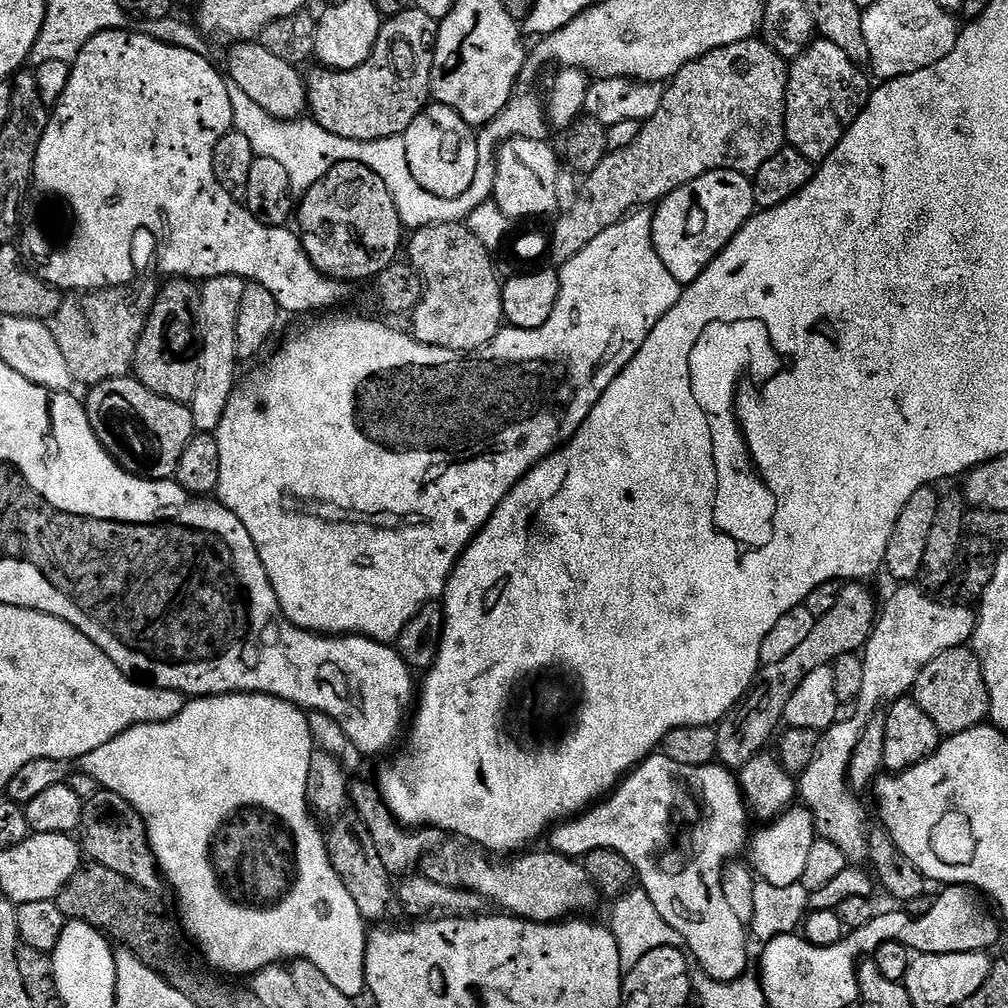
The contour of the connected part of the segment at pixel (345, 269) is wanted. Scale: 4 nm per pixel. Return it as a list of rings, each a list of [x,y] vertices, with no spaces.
[[[358,161],[338,162],[325,177],[301,195],[294,212],[294,224],[298,229],[300,244],[312,265],[323,276],[345,282],[371,281],[379,276],[382,270],[386,270],[399,257],[396,256],[399,252],[401,255],[402,241],[406,236],[406,229],[400,222],[400,205],[394,202],[394,198],[390,198],[386,182],[382,182],[382,178],[378,178],[370,166],[362,166],[362,162]]]

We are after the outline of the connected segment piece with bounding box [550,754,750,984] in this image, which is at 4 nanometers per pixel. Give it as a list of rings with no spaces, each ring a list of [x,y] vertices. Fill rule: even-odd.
[[[652,754],[627,773],[603,799],[573,816],[576,816],[573,820],[560,825],[557,823],[551,829],[551,851],[573,858],[584,858],[599,848],[609,848],[622,854],[633,866],[639,887],[650,894],[650,902],[658,906],[658,914],[662,914],[662,918],[678,930],[691,959],[707,976],[728,984],[749,971],[749,929],[734,918],[722,894],[724,866],[735,861],[739,857],[736,855],[747,846],[750,821],[740,781],[729,769],[719,762],[704,764],[701,768],[682,766],[663,754]]]

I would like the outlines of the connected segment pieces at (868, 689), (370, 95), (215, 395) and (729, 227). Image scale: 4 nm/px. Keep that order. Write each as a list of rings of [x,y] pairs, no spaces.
[[[912,582],[905,583],[903,586],[897,587],[900,589],[885,604],[883,601],[870,638],[862,649],[864,677],[862,694],[858,694],[858,698],[854,701],[856,705],[854,718],[848,719],[847,722],[836,722],[821,735],[813,761],[798,776],[799,803],[811,812],[812,821],[816,823],[817,833],[823,839],[834,842],[834,846],[838,846],[838,850],[842,850],[842,854],[846,854],[849,865],[852,866],[860,866],[867,861],[868,833],[870,831],[868,812],[864,809],[863,802],[860,801],[863,799],[848,787],[848,767],[850,758],[854,754],[854,746],[858,746],[858,738],[862,738],[866,726],[879,713],[876,711],[879,710],[880,703],[890,706],[896,700],[907,697],[916,684],[918,674],[922,674],[926,665],[934,662],[934,658],[938,658],[938,654],[942,654],[946,650],[965,647],[976,633],[977,613],[973,609],[971,612],[967,603],[943,604],[942,601],[927,596],[927,594],[932,594],[925,591],[923,587],[920,587],[921,589],[916,587],[920,586]]]
[[[411,7],[407,12],[397,16],[389,16],[380,25],[378,42],[374,42],[374,50],[362,66],[345,72],[335,72],[332,68],[317,67],[317,72],[307,73],[308,107],[311,119],[315,120],[323,130],[336,134],[339,138],[354,140],[374,140],[403,136],[404,131],[418,118],[423,108],[430,103],[432,90],[432,52],[438,46],[436,35],[439,23],[430,14],[422,14],[422,10]]]
[[[219,276],[203,281],[200,288],[202,298],[202,310],[200,311],[199,323],[202,325],[202,367],[200,369],[200,381],[198,390],[194,394],[190,405],[194,414],[194,426],[197,432],[215,433],[216,427],[222,422],[222,414],[226,414],[226,406],[230,394],[238,386],[236,376],[236,331],[238,330],[238,306],[242,306],[242,294],[246,281],[240,276]]]
[[[714,170],[665,196],[652,212],[652,237],[662,266],[681,286],[693,284],[757,211],[754,184],[743,172]]]

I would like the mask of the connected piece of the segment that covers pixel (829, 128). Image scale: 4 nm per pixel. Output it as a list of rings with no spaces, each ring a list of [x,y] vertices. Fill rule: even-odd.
[[[823,38],[813,40],[812,45],[788,66],[784,107],[787,147],[810,161],[823,162],[832,153],[832,148],[842,142],[844,132],[850,130],[860,111],[868,105],[870,87],[867,75],[869,73],[861,65],[850,62],[834,42]]]

